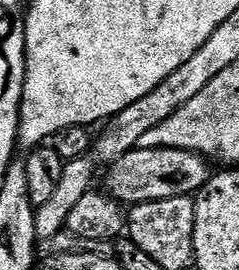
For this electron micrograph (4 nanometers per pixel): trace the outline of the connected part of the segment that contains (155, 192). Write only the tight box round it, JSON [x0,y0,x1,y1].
[104,149,211,207]

